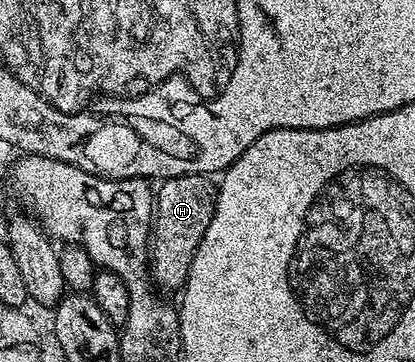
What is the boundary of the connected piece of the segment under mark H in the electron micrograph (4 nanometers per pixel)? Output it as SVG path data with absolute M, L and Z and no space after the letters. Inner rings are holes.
M178 175L162 180L155 191L149 266L156 288L164 292L178 292L187 283L189 265L193 265L197 245L201 245L201 237L205 237L205 229L209 229L209 221L215 216L217 187L211 181L206 175Z

